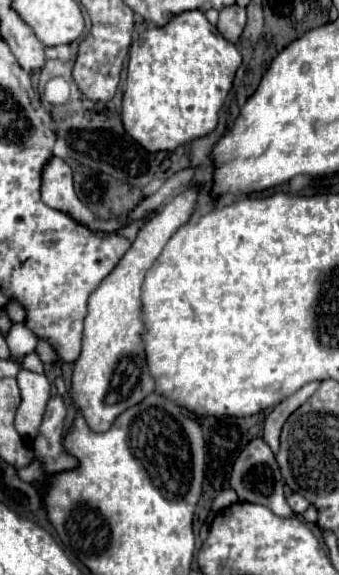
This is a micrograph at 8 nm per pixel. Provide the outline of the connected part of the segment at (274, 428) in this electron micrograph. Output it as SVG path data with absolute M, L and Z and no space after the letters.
M313 381L313 383L307 383L305 387L301 387L295 395L289 395L287 399L283 399L271 413L269 417L265 419L265 433L263 433L263 439L265 443L271 447L271 451L277 451L279 449L279 433L281 433L281 427L283 423L287 421L287 417L299 407L303 405L319 387L321 381Z

